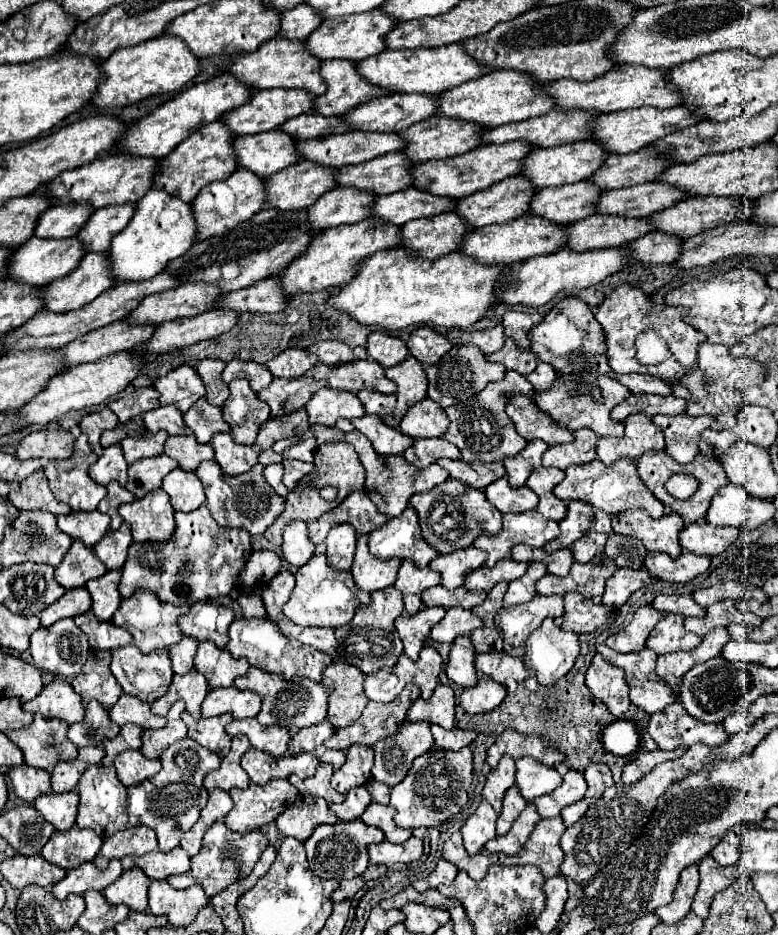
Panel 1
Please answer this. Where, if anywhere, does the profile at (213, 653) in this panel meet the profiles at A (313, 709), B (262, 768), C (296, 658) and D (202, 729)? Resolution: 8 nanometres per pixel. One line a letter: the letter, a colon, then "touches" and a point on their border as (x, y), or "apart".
A: touches (240, 676)
B: apart
C: touches (238, 657)
D: apart

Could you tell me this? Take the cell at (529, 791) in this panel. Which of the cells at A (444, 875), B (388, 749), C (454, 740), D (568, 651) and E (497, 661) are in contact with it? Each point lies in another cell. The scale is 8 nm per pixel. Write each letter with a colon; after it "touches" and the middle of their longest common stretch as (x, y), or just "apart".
A: apart
B: apart
C: apart
D: apart
E: apart

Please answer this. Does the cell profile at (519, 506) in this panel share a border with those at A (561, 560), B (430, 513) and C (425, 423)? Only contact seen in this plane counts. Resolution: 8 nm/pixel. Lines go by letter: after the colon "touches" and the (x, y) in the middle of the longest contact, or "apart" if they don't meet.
A: apart
B: touches (491, 502)
C: apart

